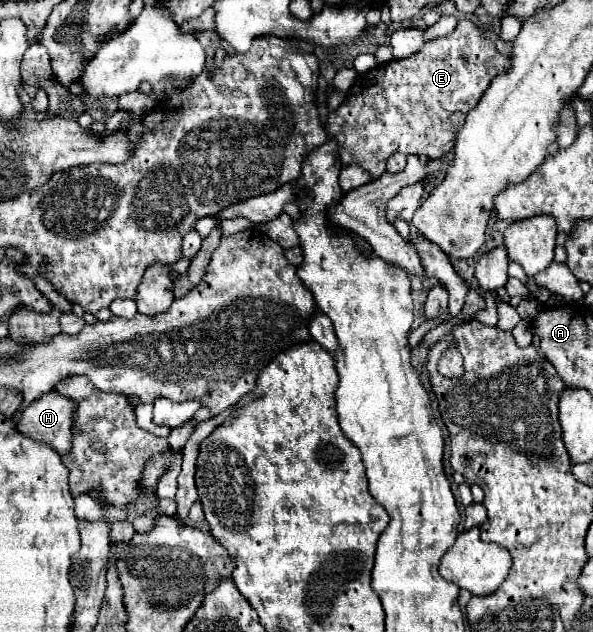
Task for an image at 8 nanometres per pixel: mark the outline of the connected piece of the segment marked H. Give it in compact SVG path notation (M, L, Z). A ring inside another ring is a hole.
M54 391L34 399L18 421L18 433L50 445L58 455L70 453L70 425L74 403Z

